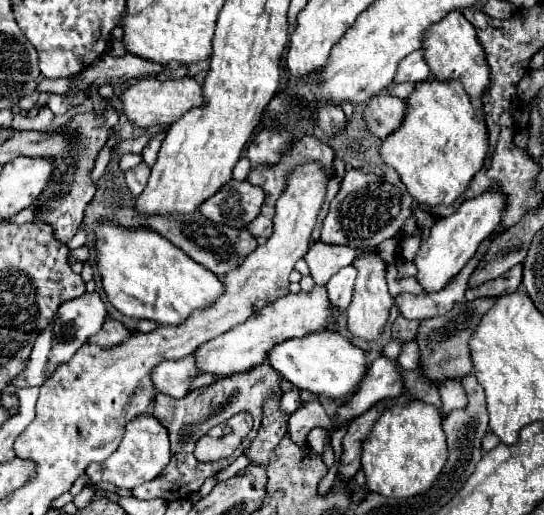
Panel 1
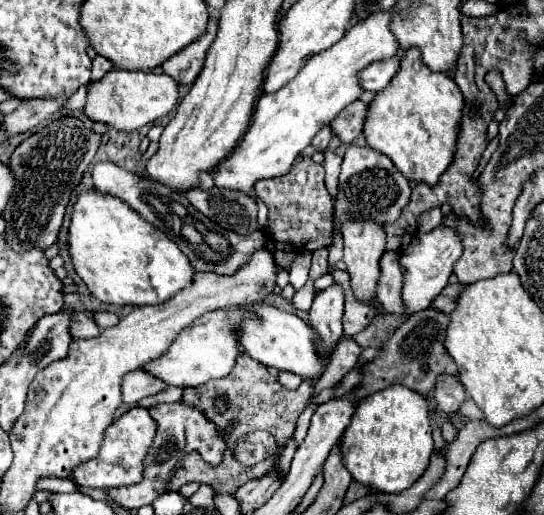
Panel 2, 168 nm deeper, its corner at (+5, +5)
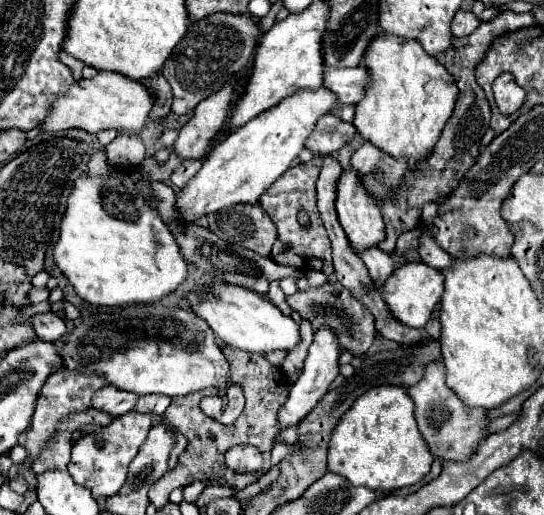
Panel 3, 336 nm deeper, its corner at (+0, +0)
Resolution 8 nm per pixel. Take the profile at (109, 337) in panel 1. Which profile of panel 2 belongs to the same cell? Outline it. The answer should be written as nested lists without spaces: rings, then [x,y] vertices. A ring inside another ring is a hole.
[[[78,312],[74,314],[74,320],[70,324],[72,338],[94,338],[100,334],[100,326],[94,320],[94,312]]]

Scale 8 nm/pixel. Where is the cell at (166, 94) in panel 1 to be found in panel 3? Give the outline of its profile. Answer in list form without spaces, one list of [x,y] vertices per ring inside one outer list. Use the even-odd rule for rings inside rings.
[[[99,71],[91,79],[79,79],[73,83],[69,93],[61,93],[49,107],[49,115],[41,123],[41,131],[65,131],[65,129],[83,129],[87,133],[97,133],[101,129],[117,131],[137,131],[149,121],[149,111],[153,109],[153,97],[147,89],[133,79],[121,77],[119,73]]]

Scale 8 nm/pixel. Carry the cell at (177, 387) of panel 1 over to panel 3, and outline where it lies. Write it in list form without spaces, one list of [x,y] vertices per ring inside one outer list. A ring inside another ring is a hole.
[[[107,385],[105,389],[99,389],[95,393],[91,407],[117,417],[117,415],[131,411],[135,407],[135,401],[137,401],[135,393],[125,393],[125,391],[119,391],[119,389]]]

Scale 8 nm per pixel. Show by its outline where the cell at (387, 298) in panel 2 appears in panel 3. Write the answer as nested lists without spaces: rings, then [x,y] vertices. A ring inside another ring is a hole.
[[[377,247],[375,249],[365,249],[365,253],[361,253],[361,261],[369,269],[369,275],[373,277],[373,281],[377,281],[379,285],[383,285],[387,281],[387,277],[395,271],[391,255],[383,253]]]

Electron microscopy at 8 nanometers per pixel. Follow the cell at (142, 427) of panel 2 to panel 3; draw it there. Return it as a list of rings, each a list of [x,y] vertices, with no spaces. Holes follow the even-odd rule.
[[[129,411],[121,417],[113,417],[107,427],[81,435],[71,449],[71,461],[67,465],[67,471],[71,473],[73,481],[89,489],[95,499],[115,495],[123,487],[127,479],[127,467],[137,455],[143,441],[147,439],[151,425],[153,425],[151,415]]]

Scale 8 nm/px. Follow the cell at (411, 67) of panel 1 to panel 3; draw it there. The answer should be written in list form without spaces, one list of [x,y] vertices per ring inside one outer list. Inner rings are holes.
[[[363,65],[353,69],[325,69],[323,87],[337,93],[337,105],[331,111],[357,103],[363,97],[367,79],[369,79],[369,73]]]

